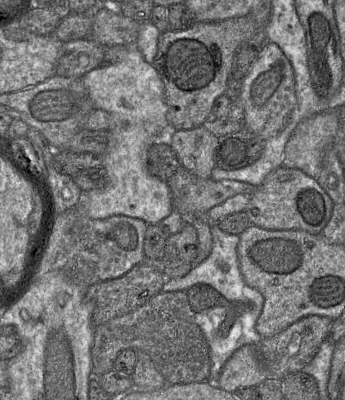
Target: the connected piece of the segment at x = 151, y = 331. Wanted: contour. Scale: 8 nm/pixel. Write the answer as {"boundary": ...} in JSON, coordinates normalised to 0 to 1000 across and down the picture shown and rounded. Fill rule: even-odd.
{"boundary":[[[467,728],[403,770],[278,818],[264,870],[267,930],[281,940],[296,940],[325,925],[345,883],[362,873],[423,883],[490,960],[606,953],[609,870],[597,843],[565,805],[565,780],[554,773],[536,728]]]}

